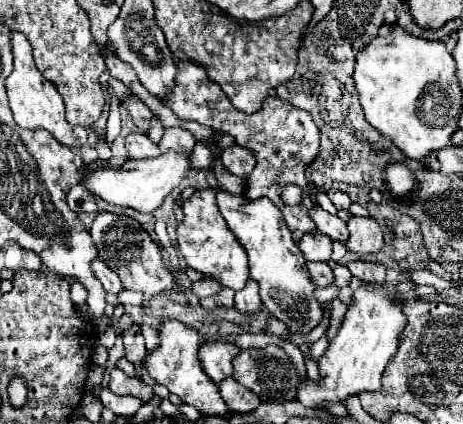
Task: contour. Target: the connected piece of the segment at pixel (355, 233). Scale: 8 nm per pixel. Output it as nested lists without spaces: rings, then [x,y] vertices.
[[[351,216],[347,220],[347,228],[349,228],[347,248],[351,252],[357,252],[357,254],[365,256],[365,254],[375,254],[375,252],[381,250],[383,232],[381,232],[379,224],[373,218]]]

